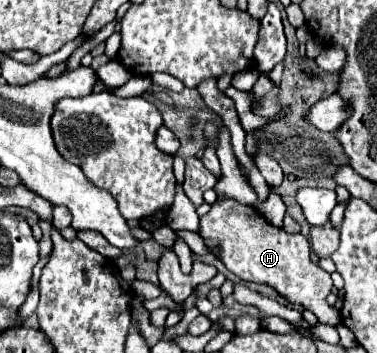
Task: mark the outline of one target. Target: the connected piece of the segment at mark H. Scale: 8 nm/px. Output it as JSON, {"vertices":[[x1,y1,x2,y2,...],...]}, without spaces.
{"vertices":[[218,197,212,209,200,217,200,235,210,253,220,251,220,261,236,277,274,287,290,305,312,311,320,323,340,323,340,311,326,303,326,297,332,291,330,273,312,263,310,243,304,235,288,235,284,229,278,229,260,217,254,207,228,197]]}

